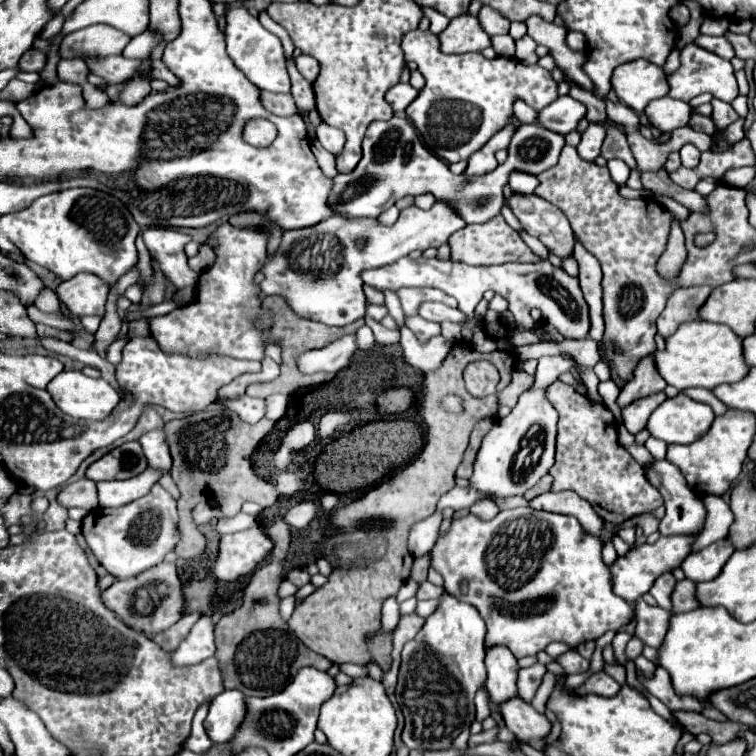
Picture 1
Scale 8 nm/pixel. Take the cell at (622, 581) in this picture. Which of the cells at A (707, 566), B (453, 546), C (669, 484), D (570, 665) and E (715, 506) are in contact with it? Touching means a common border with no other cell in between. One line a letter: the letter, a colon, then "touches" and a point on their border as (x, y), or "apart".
A: touches (684, 559)
B: touches (614, 591)
C: touches (678, 535)
D: apart
E: touches (693, 544)

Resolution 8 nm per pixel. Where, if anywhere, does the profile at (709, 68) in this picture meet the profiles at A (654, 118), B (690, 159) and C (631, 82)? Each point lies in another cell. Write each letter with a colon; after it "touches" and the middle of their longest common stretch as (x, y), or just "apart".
A: touches (678, 99)
B: apart
C: touches (668, 84)

